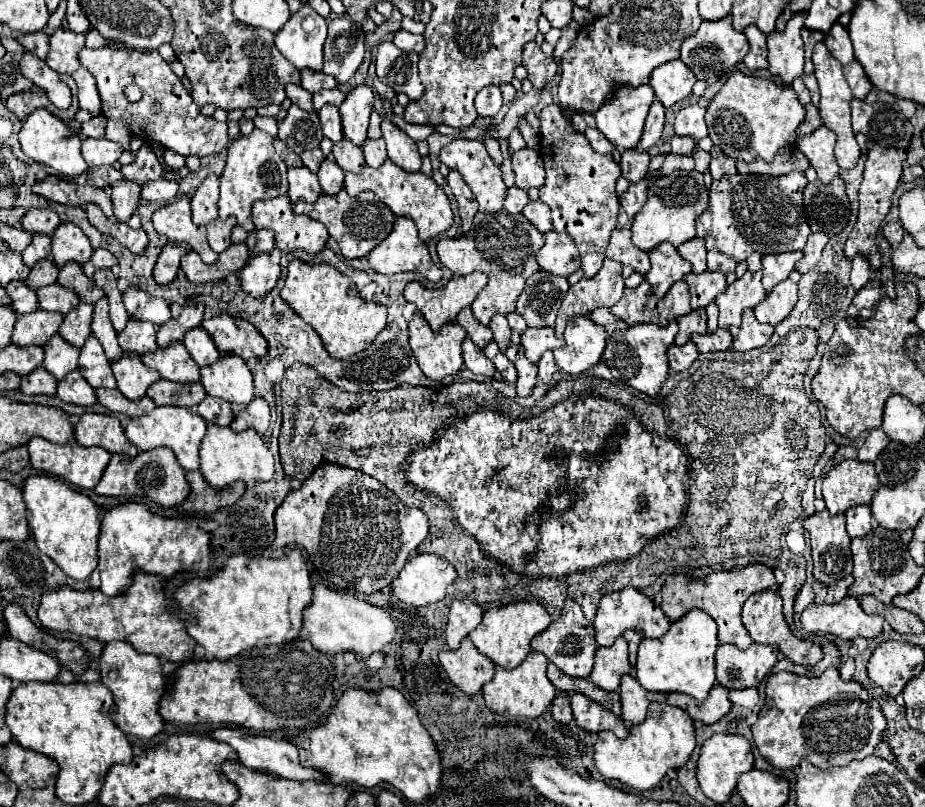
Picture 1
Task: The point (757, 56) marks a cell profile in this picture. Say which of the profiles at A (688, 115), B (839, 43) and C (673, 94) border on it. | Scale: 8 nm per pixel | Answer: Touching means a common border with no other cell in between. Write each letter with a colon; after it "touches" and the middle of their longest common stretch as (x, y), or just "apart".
A: apart
B: apart
C: apart

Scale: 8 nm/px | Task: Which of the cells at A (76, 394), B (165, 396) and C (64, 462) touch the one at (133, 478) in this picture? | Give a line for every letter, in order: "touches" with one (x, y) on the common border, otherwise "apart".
A: apart
B: apart
C: touches (103, 471)

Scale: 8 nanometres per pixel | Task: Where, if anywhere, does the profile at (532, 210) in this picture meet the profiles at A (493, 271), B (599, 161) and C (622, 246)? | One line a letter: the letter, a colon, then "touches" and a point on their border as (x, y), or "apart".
A: touches (532, 223)
B: touches (550, 211)
C: apart

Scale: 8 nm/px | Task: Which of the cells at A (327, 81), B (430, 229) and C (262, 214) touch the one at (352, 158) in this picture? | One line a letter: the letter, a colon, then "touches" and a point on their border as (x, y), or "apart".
A: apart
B: touches (354, 171)
C: apart

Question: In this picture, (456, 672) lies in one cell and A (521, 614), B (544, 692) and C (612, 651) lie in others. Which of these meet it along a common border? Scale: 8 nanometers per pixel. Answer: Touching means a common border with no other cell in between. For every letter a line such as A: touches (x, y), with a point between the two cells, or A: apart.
A: touches (480, 651)
B: touches (490, 679)
C: apart

